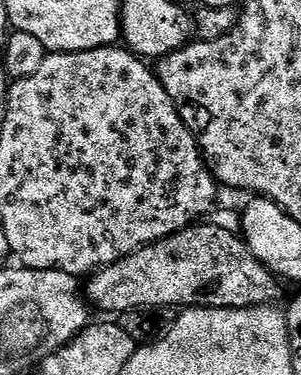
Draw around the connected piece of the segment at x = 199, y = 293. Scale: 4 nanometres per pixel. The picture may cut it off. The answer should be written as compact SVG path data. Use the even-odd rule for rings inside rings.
M195 224L186 227L186 229L176 232L172 236L168 236L164 240L154 243L152 246L144 246L142 249L135 252L135 254L130 254L126 258L122 258L119 262L113 262L110 266L103 266L101 270L97 271L89 279L90 282L85 283L84 294L87 299L95 307L99 306L102 310L107 310L107 315L110 316L121 316L129 312L129 310L145 310L149 311L150 306L178 306L177 308L209 308L211 310L243 310L249 306L269 306L271 304L277 303L278 297L282 294L283 283L272 273L268 267L266 267L262 261L259 260L256 255L250 251L249 246L246 245L245 241L241 237L238 238L230 230L225 230L222 226L202 226L206 224Z

